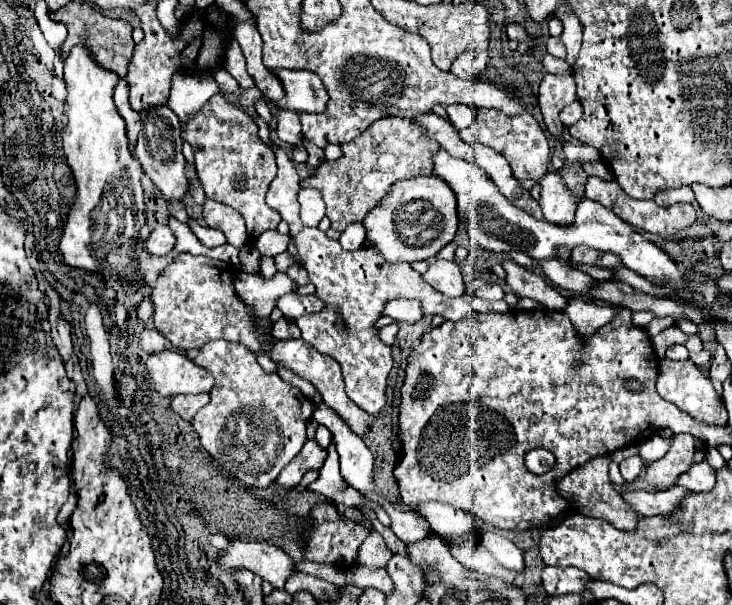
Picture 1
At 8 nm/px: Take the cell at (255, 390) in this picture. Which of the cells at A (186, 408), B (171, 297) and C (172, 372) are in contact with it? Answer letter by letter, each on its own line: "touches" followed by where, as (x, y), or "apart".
A: touches (202, 407)
B: touches (225, 339)
C: touches (204, 370)

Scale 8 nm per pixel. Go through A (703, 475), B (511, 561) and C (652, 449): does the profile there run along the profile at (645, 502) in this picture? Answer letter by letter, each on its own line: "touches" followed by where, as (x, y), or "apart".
A: touches (681, 486)
B: apart
C: apart

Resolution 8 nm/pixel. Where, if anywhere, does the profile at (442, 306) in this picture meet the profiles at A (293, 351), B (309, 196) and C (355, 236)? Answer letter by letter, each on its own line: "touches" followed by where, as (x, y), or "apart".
A: touches (342, 376)
B: touches (299, 211)
C: touches (348, 249)

